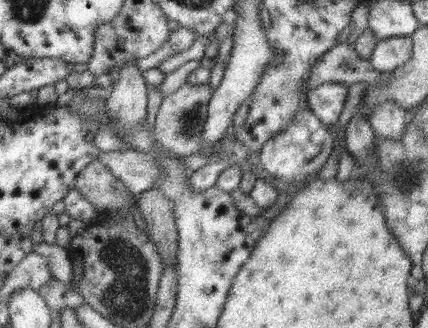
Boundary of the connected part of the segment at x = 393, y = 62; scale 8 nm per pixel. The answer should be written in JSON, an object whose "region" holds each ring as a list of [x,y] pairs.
{"region":[[[399,36],[377,40],[368,62],[373,69],[383,71],[395,71],[412,56],[412,37]]]}

